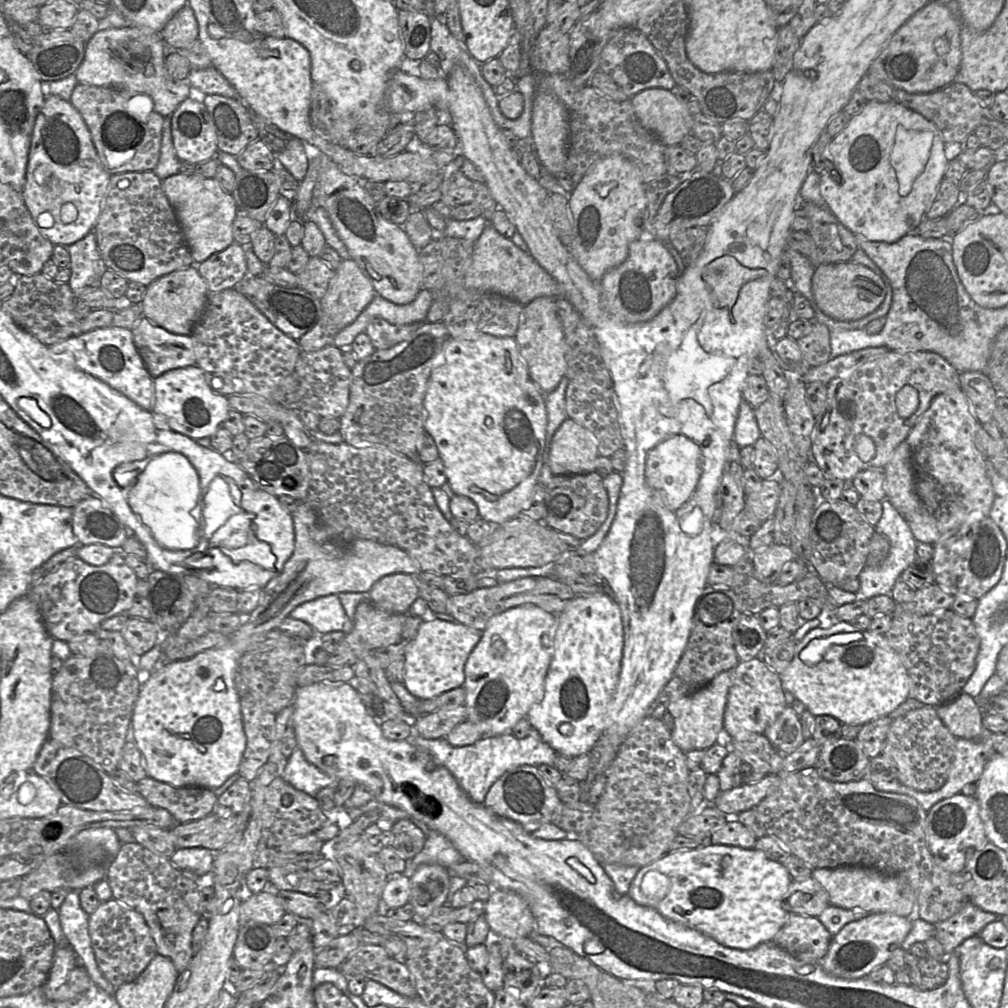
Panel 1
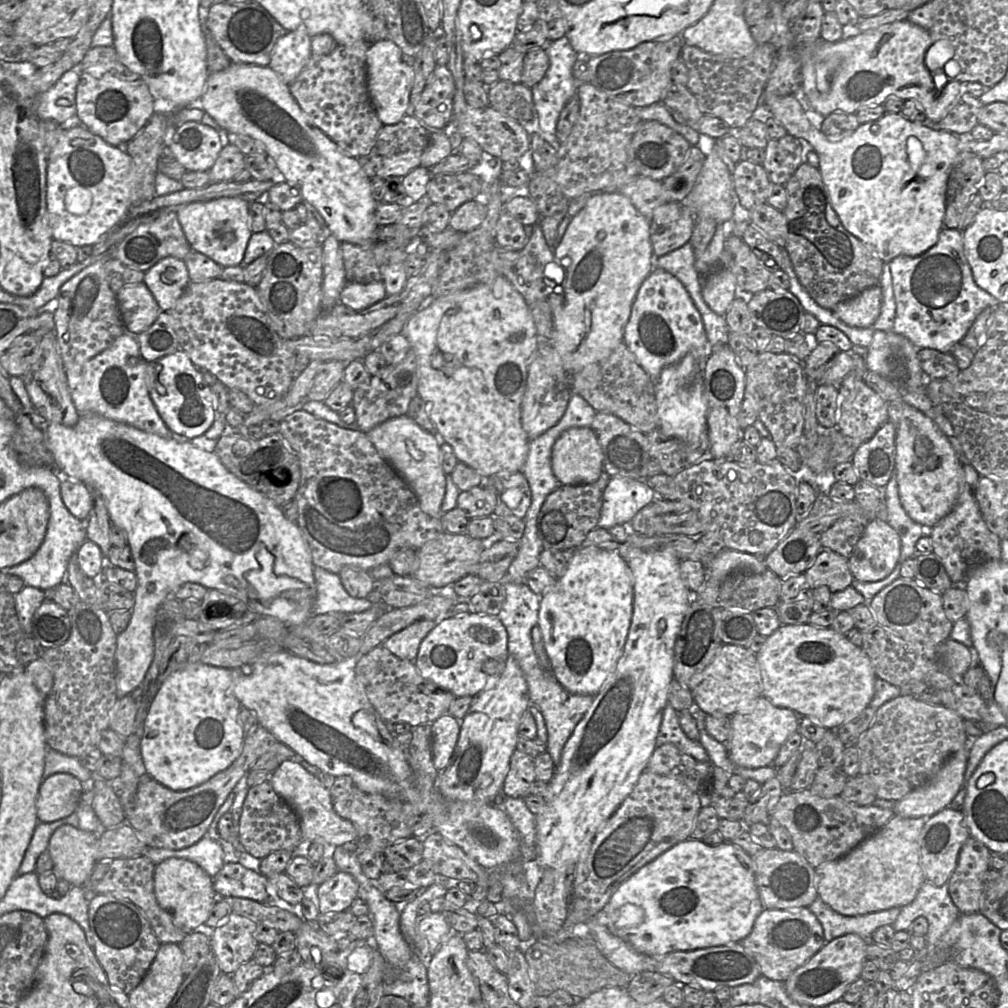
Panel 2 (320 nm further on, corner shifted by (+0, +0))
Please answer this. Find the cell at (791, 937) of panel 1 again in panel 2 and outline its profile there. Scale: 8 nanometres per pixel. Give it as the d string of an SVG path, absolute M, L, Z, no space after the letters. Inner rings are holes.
M808 907L763 909L750 934L741 941L758 963L761 975L781 982L785 982L793 971L804 965L825 943L822 925Z

